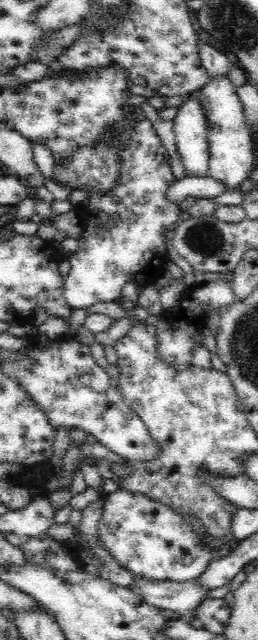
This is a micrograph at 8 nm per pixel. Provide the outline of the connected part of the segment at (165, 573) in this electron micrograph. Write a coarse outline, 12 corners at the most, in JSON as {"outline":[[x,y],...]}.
{"outline":[[118,488],[98,535],[134,576],[184,583],[212,548],[169,505]]}

